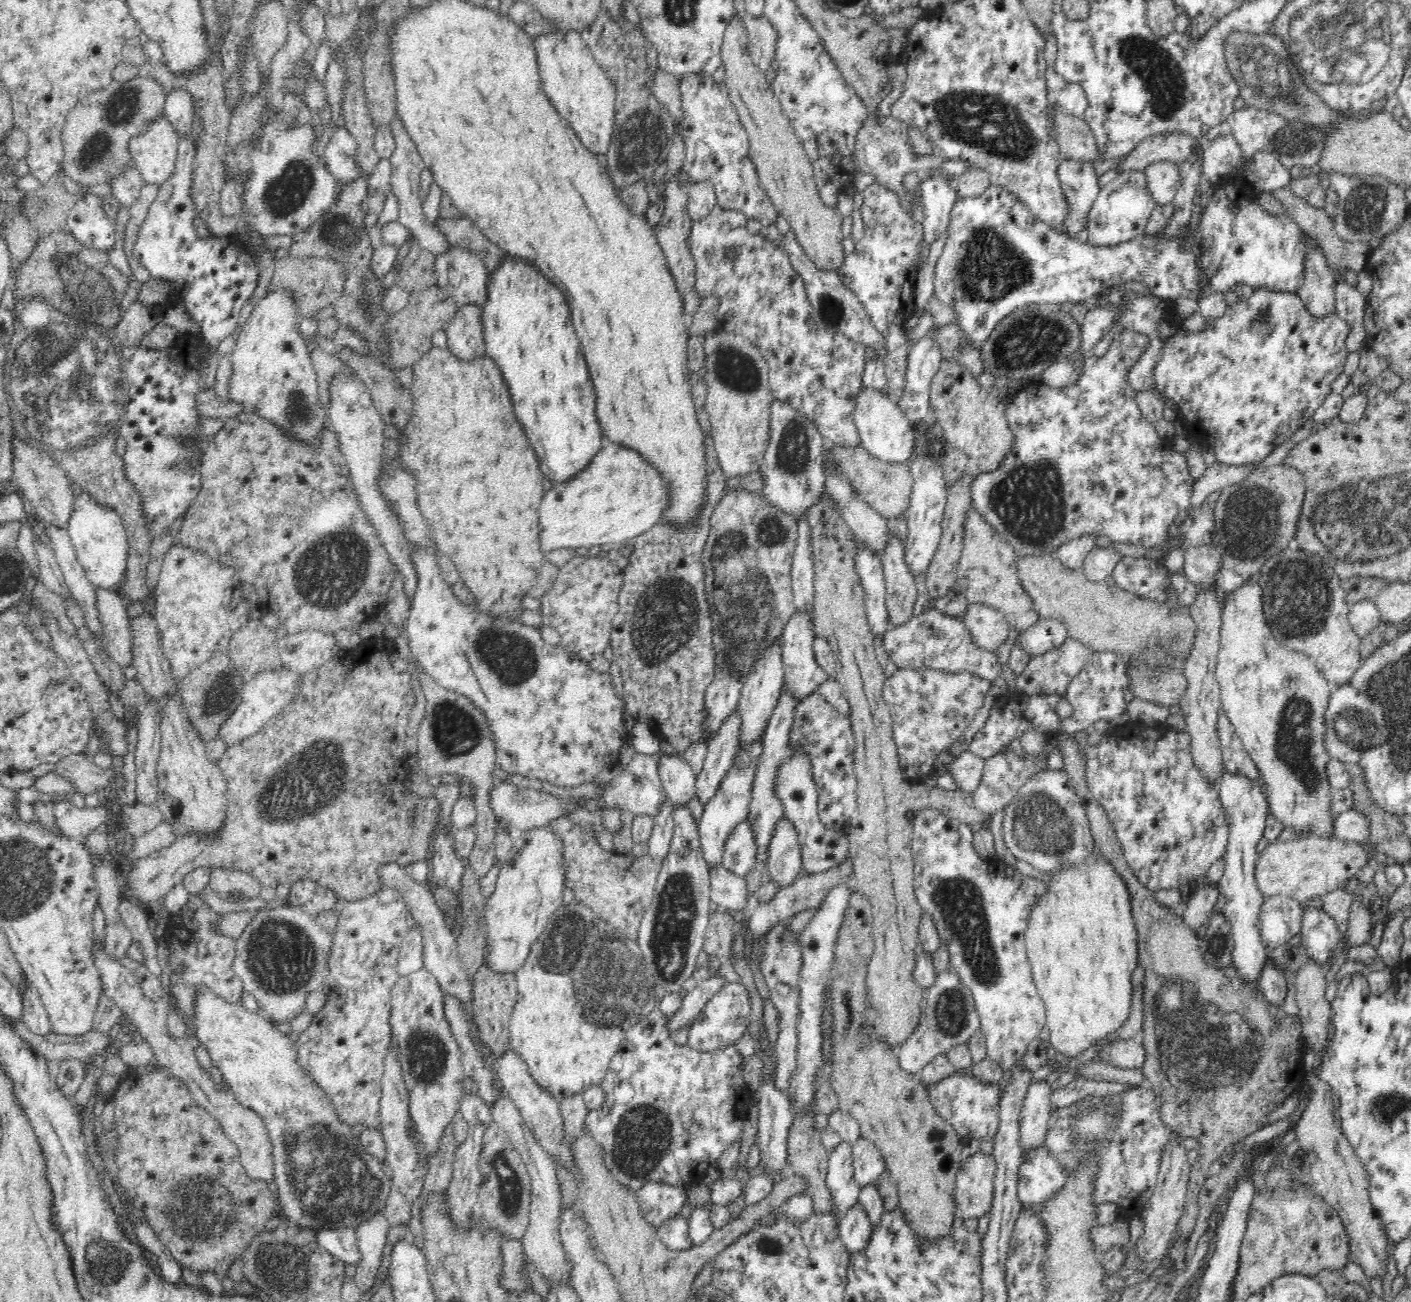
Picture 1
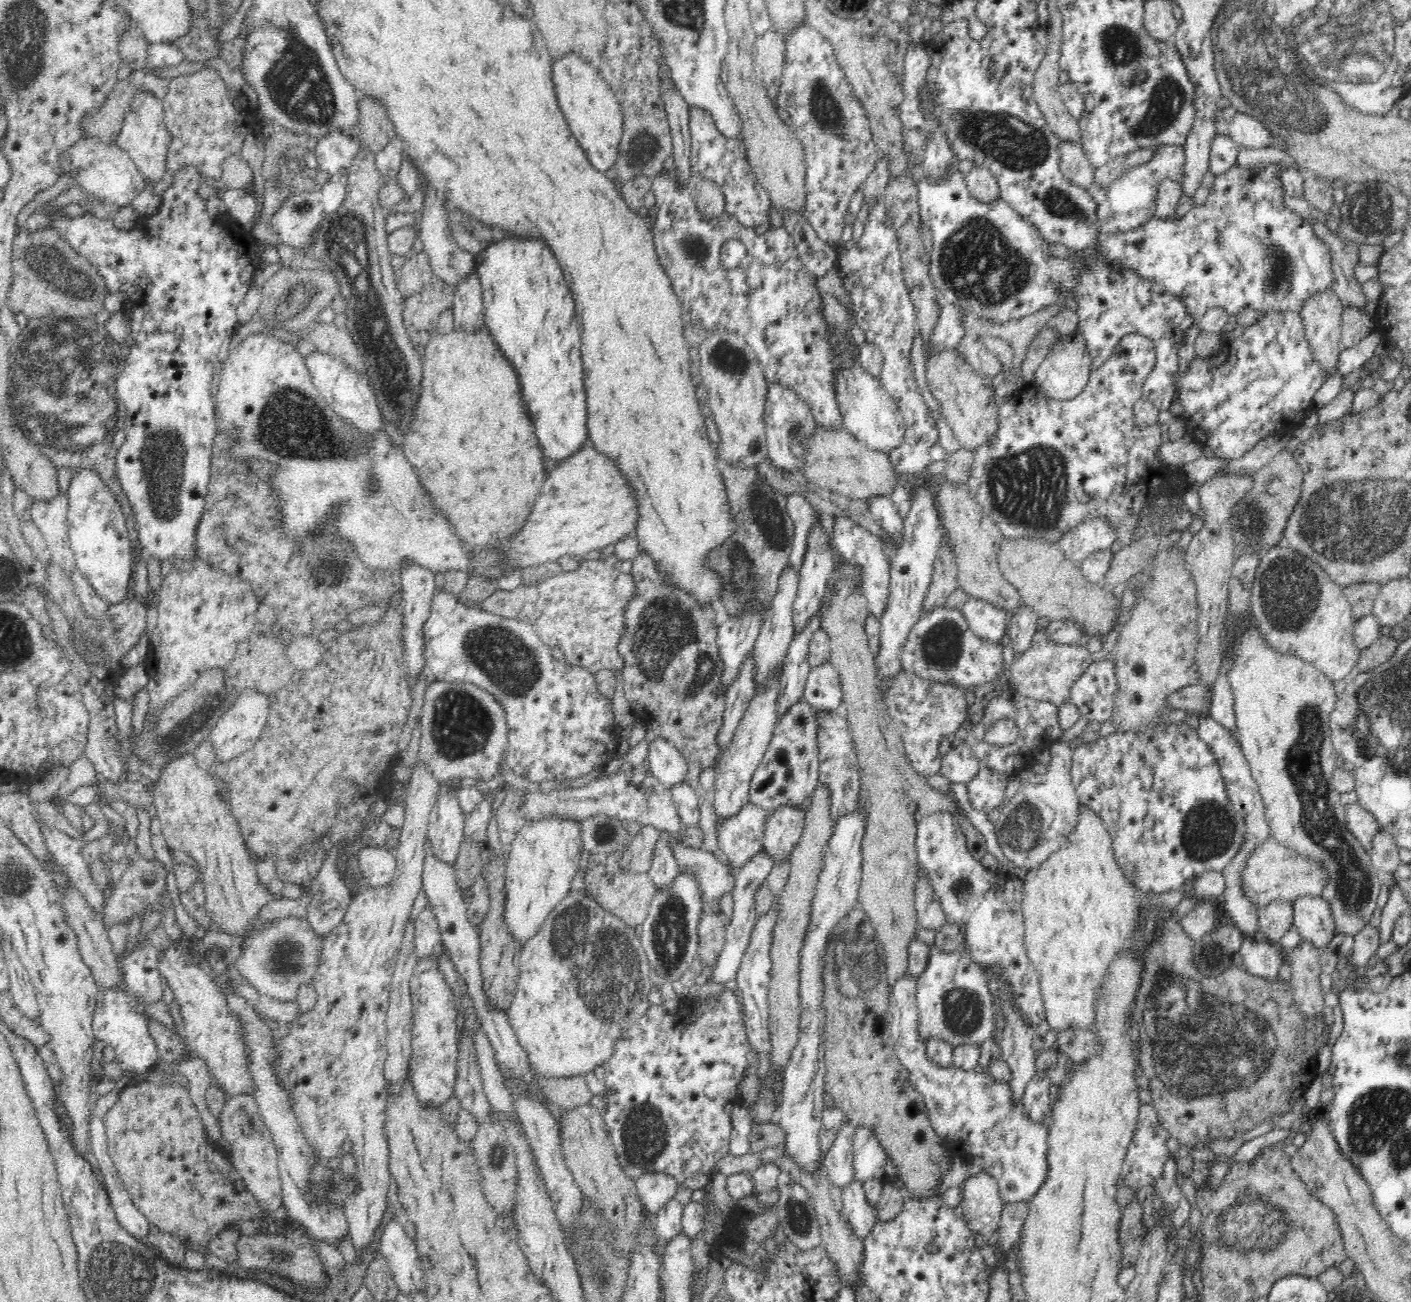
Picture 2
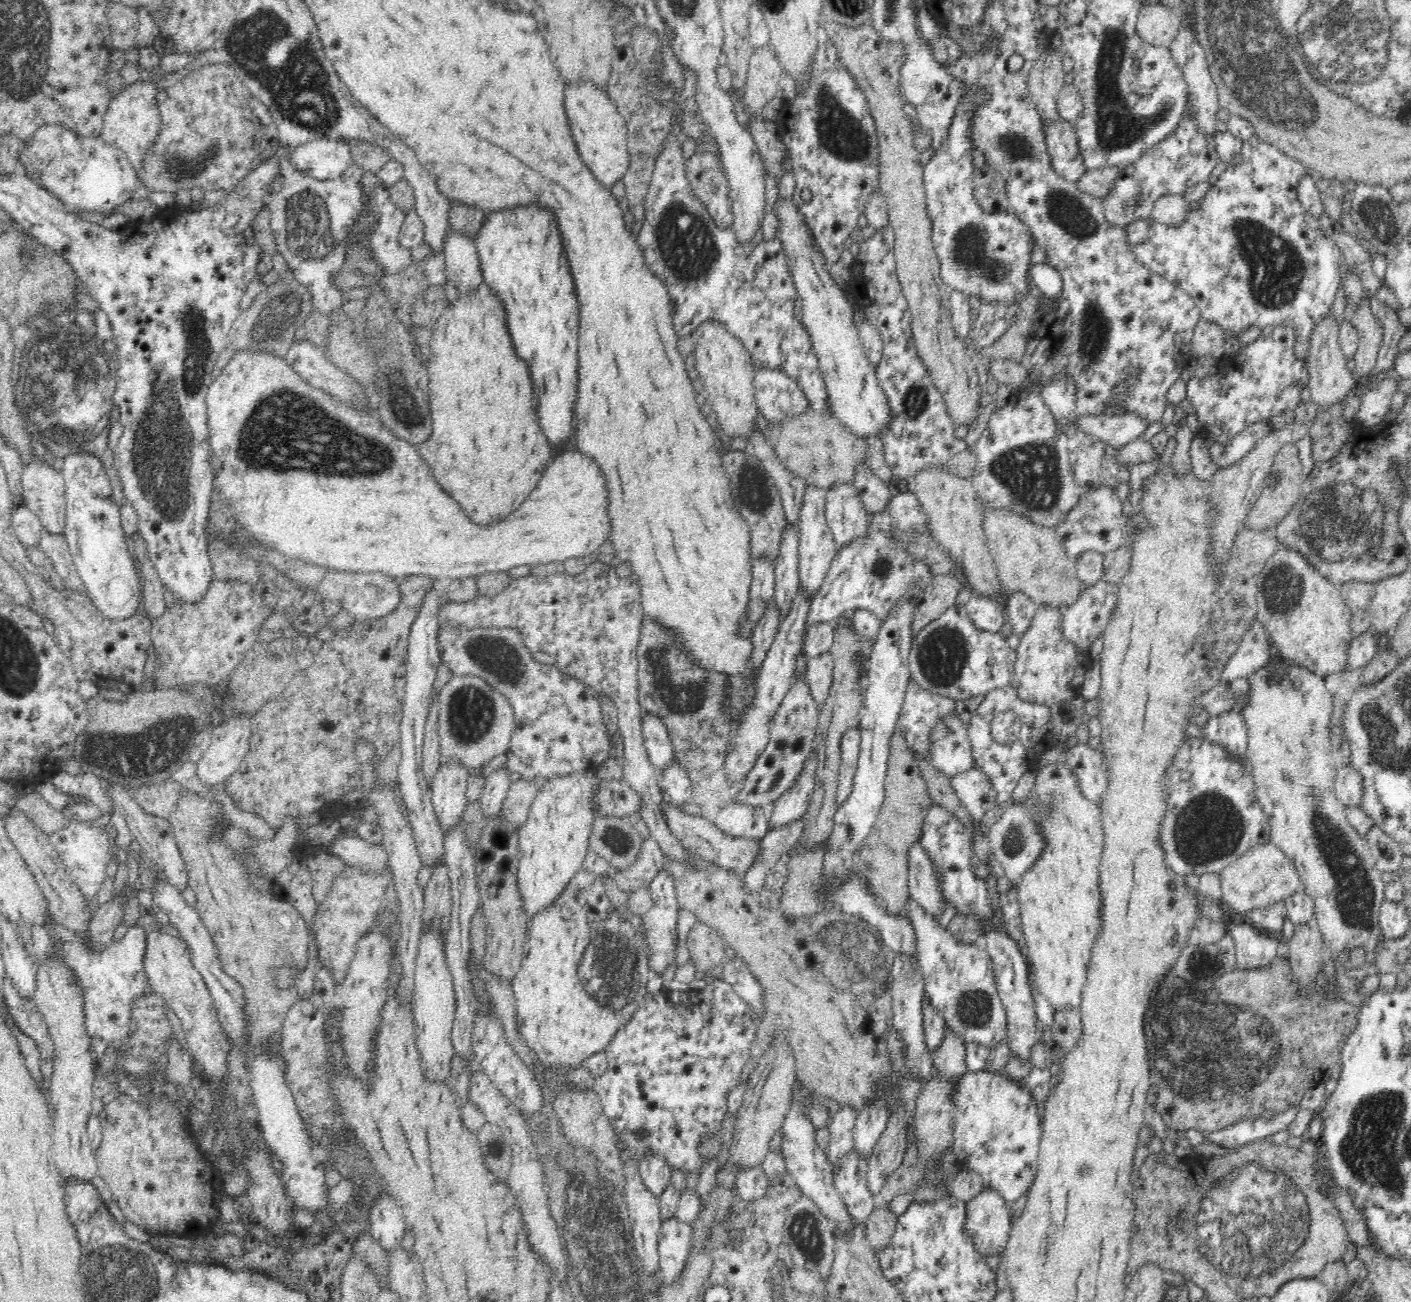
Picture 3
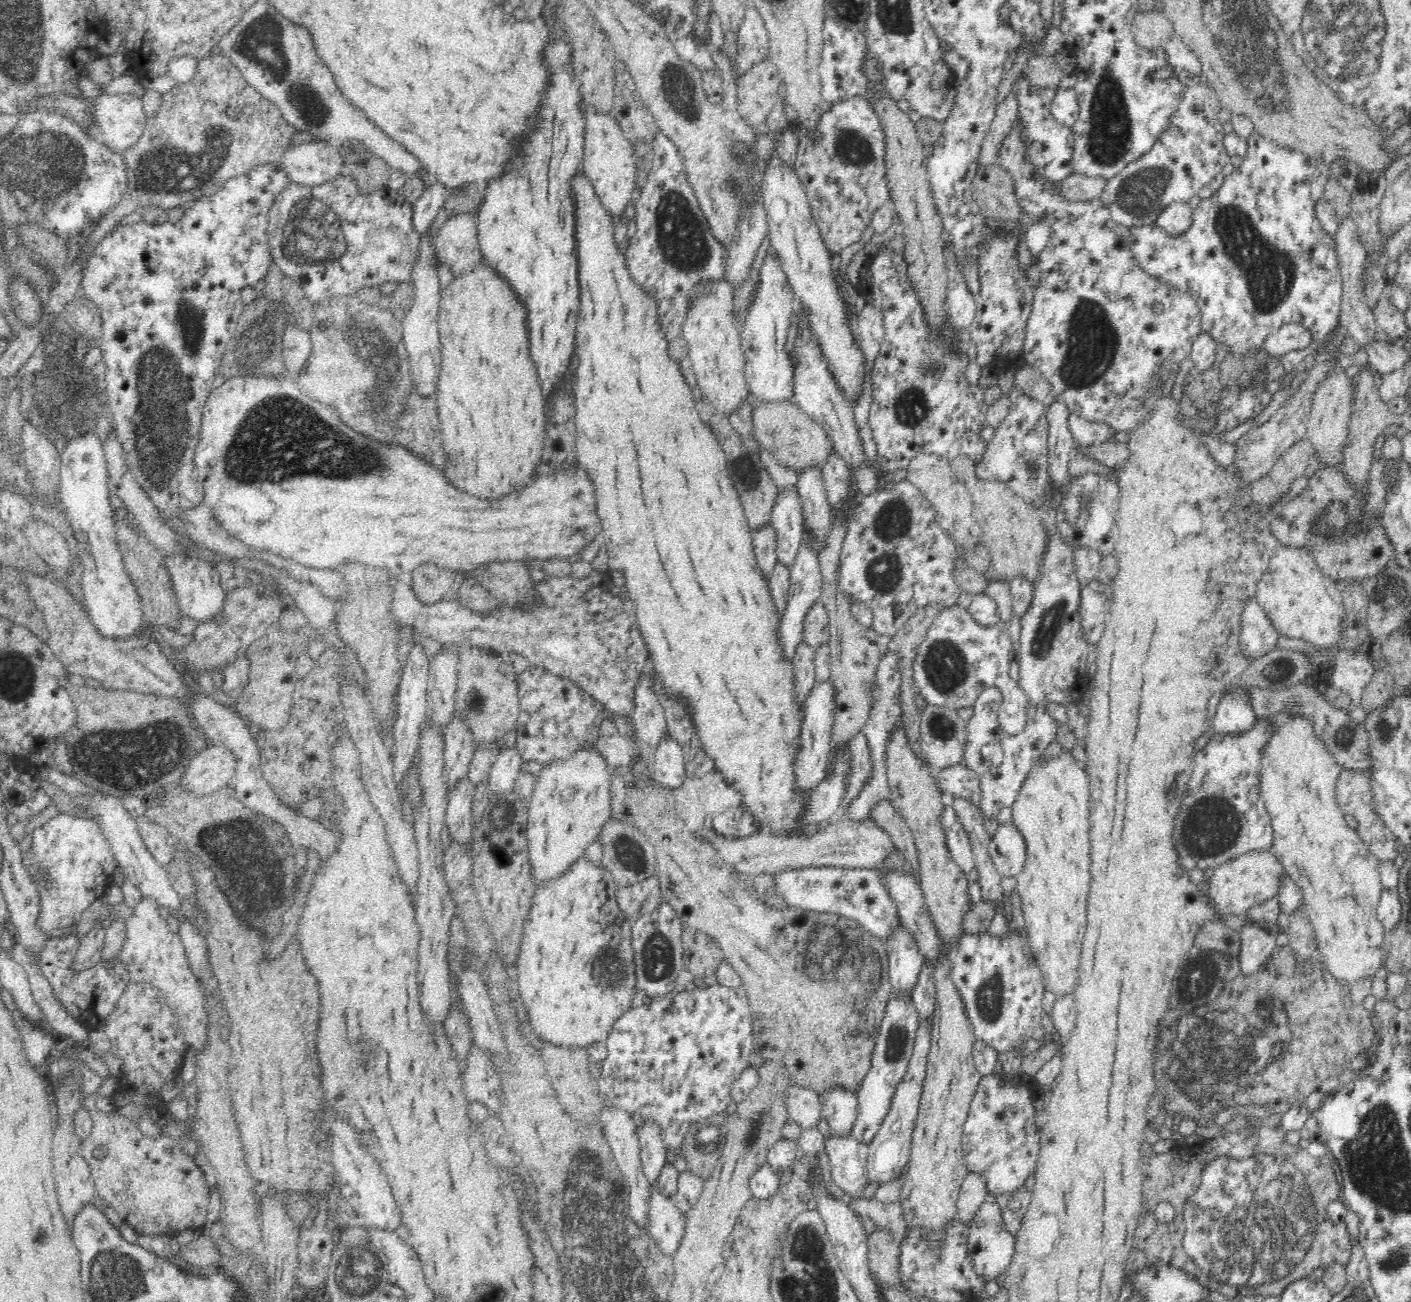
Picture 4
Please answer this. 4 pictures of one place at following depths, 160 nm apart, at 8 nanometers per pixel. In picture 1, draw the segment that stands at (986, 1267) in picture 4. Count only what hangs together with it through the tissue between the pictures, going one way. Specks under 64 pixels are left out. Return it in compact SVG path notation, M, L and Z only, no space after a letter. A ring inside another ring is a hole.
M983 1151L967 1154L957 1171L954 1197L965 1220L991 1213L997 1162Z

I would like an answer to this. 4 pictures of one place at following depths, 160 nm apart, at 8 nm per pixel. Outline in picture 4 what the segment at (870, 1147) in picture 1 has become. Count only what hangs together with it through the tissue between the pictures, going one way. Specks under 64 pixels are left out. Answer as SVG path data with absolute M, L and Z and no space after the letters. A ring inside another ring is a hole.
M893 993L889 997L888 1005L884 1006L886 1012L879 1027L879 1035L871 1052L872 1068L859 1089L856 1090L858 1112L851 1128L851 1135L859 1141L868 1144L880 1128L884 1117L889 1113L897 1085L905 1076L910 1057L912 1056L916 1033L919 1027L919 1016L911 998Z

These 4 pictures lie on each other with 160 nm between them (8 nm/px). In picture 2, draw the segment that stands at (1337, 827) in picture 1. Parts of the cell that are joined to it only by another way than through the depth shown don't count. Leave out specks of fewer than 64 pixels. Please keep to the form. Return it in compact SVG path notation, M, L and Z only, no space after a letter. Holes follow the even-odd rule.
M1358 802L1344 806L1346 811L1346 825L1360 844L1366 849L1368 856L1372 853L1372 838L1380 829L1379 822L1373 814L1364 810Z

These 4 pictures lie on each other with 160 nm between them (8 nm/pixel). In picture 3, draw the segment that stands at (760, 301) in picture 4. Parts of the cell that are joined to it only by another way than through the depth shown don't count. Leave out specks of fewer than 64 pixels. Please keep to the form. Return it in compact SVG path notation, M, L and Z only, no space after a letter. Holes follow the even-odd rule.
M756 368L753 383L759 412L768 424L781 424L809 410L809 400L800 385L780 369Z

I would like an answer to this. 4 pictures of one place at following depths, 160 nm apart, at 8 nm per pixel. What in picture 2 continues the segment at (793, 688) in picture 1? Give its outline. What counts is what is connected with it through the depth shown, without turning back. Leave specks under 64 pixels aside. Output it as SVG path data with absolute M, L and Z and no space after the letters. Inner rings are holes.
M819 520L807 538L807 552L799 570L799 590L792 608L794 634L816 616L828 590L834 570L834 555L830 548L830 537Z

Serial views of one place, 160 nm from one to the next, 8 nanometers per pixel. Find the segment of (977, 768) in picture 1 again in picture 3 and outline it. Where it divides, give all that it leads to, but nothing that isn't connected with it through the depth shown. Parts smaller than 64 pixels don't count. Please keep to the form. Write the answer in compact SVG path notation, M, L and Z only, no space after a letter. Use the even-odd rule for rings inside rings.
M958 714L948 715L932 728L930 761L948 777L976 768L966 723Z

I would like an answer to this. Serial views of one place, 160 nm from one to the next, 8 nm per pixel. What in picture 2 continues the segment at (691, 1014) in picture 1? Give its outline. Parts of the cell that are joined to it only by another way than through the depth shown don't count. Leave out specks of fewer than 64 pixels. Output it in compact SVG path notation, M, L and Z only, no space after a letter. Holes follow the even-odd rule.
M764 848L756 856L748 859L742 867L734 869L735 875L735 885L732 888L733 895L733 915L731 916L730 924L726 925L726 945L722 952L720 952L720 957L718 958L718 963L716 968L712 972L712 981L718 983L726 983L731 980L736 979L736 974L738 968L742 961L742 956L746 952L749 946L749 940L753 934L754 926L756 925L756 910L754 909L754 896L756 896L756 891L762 884L770 870L774 868L774 859L770 859L770 855L766 855Z

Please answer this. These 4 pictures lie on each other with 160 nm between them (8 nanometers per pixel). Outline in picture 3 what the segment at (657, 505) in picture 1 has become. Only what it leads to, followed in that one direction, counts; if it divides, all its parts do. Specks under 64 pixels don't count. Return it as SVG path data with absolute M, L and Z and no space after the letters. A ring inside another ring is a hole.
M259 348L257 351L241 351L237 352L228 364L221 370L221 374L217 376L217 378L211 382L209 386L209 390L207 392L207 396L205 398L205 403L207 404L207 423L209 426L209 442L210 442L210 458L211 462L213 463L213 471L214 478L213 478L213 489L216 489L221 498L226 505L226 510L231 512L235 521L242 525L242 529L244 529L245 536L247 539L240 540L238 539L238 551L239 546L244 544L250 544L250 548L252 548L252 544L254 544L254 550L256 550L256 546L264 546L266 550L270 550L268 554L266 554L266 560L260 560L260 558L256 558L256 554L250 550L250 552L240 552L244 554L248 559L252 559L264 566L269 568L273 568L278 572L286 575L289 573L289 581L297 584L304 584L308 588L315 587L316 592L320 592L322 598L328 601L336 601L342 605L340 602L340 598L344 598L344 592L346 592L346 588L348 588L348 584L354 580L354 574L390 574L390 577L396 576L396 580L402 578L402 576L408 576L408 574L424 574L426 576L430 576L433 579L436 578L443 578L443 577L451 577L454 576L456 578L463 578L463 577L475 577L479 574L486 573L486 572L494 572L494 571L505 571L509 570L510 568L514 568L514 566L524 566L524 564L534 566L536 569L541 568L543 570L550 570L550 567L554 563L562 562L567 558L580 558L582 559L584 556L589 554L597 555L598 549L604 544L604 541L610 536L612 532L612 521L610 521L610 517L608 517L608 492L606 489L606 479L604 479L604 474L601 472L600 467L593 459L590 457L585 456L584 454L578 452L570 452L566 450L560 456L557 456L554 460L551 460L548 463L548 468L544 470L544 474L542 474L542 478L540 478L540 482L538 482L538 486L532 490L532 494L524 500L524 504L516 510L516 512L512 512L510 516L506 516L504 520L500 520L500 524L496 524L496 526L478 526L478 524L474 524L464 512L462 512L462 508L460 508L460 504L456 504L456 500L452 500L452 496L448 496L442 488L440 488L440 484L436 484L436 480L434 480L433 472L430 472L430 466L422 459L418 448L408 443L408 441L404 440L403 438L398 437L394 434L391 429L388 429L384 424L382 424L380 418L378 418L375 414L362 414L360 411L356 410L351 413L350 408L345 406L344 402L339 402L337 399L333 399L332 396L329 396L326 392L322 390L318 390L316 387L310 386L308 383L305 382L304 379L299 377L299 374L285 361L283 356L283 349L279 348L279 351L274 353L266 353L264 349Z

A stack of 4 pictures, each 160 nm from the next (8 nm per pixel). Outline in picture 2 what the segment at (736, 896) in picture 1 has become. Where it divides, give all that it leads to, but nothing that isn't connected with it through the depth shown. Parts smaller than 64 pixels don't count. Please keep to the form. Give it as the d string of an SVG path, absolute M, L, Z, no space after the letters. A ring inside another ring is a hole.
M674 839L670 849L681 873L690 873L698 881L701 898L705 904L732 890L735 885L734 872L728 871L715 855L704 848L685 846Z

